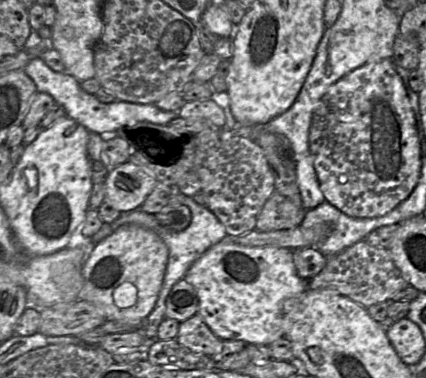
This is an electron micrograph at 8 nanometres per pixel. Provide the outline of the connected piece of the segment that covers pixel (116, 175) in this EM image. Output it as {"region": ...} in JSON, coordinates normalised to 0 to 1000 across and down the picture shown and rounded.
{"region":[[[300,423],[256,450],[244,532],[284,563],[324,556],[369,481],[357,460]]]}

